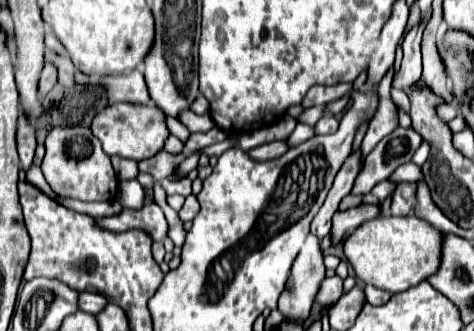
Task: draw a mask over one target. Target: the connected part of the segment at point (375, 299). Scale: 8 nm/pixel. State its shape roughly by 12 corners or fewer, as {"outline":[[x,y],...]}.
{"outline":[[365,285],[371,305],[383,305],[391,295],[373,285]]}

